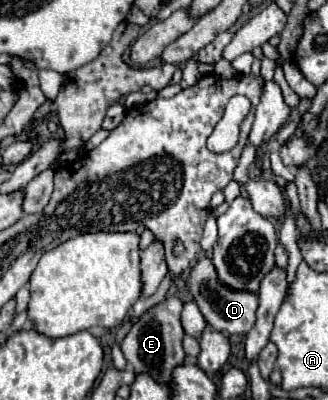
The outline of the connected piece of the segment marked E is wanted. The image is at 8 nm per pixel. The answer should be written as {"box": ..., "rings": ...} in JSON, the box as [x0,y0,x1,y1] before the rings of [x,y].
{"box":[122,296,186,384],"rings":[[[166,296],[162,304],[156,304],[154,308],[146,310],[142,318],[126,334],[126,338],[122,340],[122,352],[128,364],[136,370],[136,374],[148,372],[152,378],[170,384],[172,368],[182,364],[182,360],[186,358],[186,352],[182,348],[184,330],[180,326],[180,312],[182,312],[182,302],[176,296]]]}

